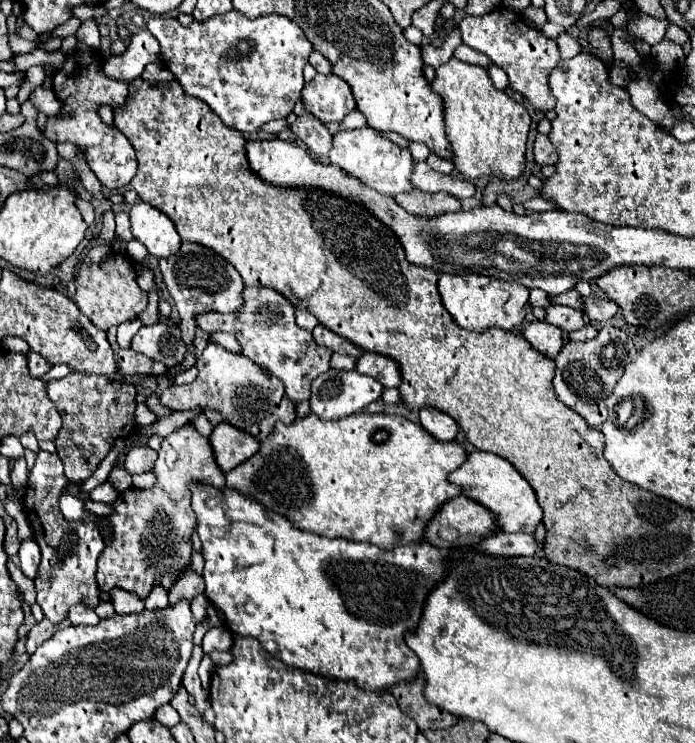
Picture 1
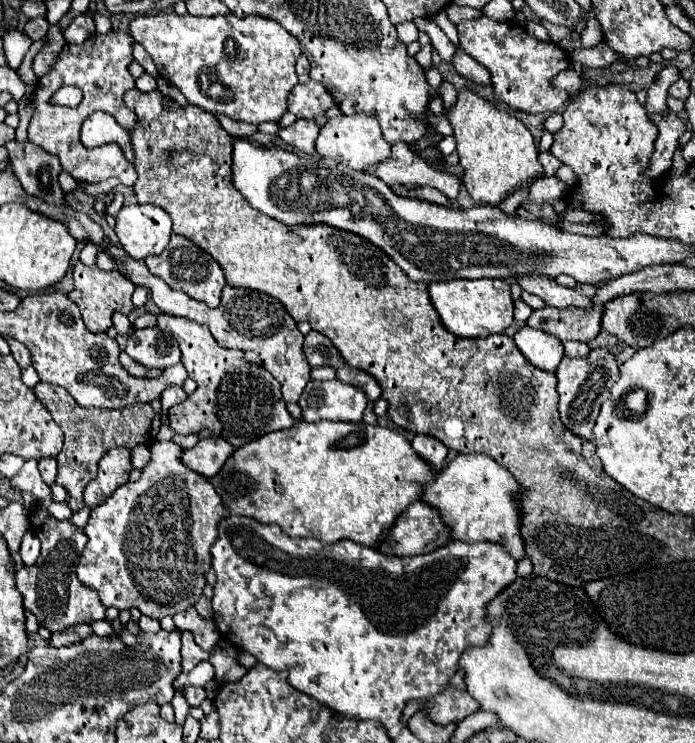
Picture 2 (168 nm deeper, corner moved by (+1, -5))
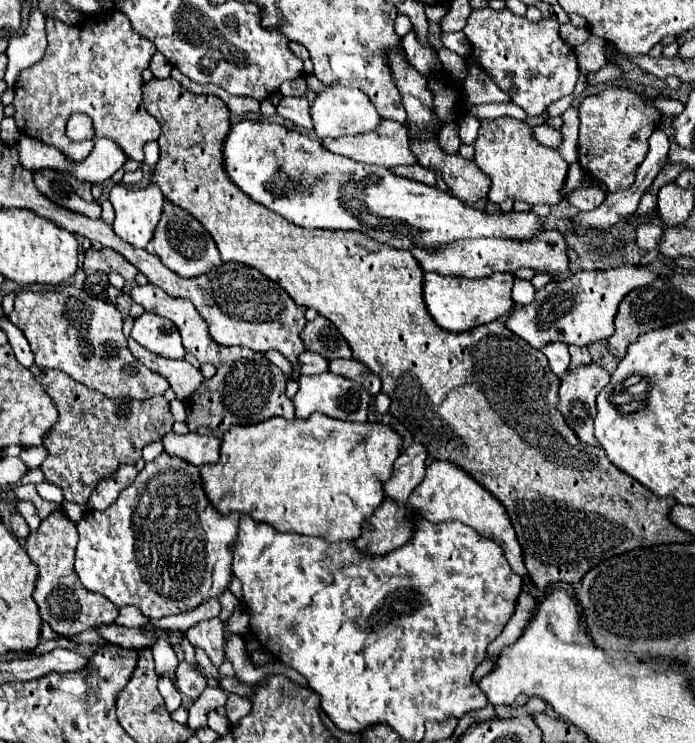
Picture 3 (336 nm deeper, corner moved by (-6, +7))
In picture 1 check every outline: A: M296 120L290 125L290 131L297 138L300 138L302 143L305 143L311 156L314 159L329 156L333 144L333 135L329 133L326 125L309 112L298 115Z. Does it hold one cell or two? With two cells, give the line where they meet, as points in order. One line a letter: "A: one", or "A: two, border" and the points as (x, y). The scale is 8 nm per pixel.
A: one

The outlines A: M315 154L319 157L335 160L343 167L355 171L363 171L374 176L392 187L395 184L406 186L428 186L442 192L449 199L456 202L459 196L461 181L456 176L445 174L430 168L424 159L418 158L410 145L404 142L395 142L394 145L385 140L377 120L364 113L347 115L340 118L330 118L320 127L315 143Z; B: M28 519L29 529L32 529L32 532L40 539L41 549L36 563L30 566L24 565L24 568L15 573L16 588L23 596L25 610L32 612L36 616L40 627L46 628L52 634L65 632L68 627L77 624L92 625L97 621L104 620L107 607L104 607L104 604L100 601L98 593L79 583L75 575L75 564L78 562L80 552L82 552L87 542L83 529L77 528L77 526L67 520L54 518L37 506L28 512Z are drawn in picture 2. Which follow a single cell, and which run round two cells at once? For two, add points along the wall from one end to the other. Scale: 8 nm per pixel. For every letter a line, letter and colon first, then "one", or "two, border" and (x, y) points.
A: two, border (391, 145), (389, 156), (369, 166), (364, 172)
B: one

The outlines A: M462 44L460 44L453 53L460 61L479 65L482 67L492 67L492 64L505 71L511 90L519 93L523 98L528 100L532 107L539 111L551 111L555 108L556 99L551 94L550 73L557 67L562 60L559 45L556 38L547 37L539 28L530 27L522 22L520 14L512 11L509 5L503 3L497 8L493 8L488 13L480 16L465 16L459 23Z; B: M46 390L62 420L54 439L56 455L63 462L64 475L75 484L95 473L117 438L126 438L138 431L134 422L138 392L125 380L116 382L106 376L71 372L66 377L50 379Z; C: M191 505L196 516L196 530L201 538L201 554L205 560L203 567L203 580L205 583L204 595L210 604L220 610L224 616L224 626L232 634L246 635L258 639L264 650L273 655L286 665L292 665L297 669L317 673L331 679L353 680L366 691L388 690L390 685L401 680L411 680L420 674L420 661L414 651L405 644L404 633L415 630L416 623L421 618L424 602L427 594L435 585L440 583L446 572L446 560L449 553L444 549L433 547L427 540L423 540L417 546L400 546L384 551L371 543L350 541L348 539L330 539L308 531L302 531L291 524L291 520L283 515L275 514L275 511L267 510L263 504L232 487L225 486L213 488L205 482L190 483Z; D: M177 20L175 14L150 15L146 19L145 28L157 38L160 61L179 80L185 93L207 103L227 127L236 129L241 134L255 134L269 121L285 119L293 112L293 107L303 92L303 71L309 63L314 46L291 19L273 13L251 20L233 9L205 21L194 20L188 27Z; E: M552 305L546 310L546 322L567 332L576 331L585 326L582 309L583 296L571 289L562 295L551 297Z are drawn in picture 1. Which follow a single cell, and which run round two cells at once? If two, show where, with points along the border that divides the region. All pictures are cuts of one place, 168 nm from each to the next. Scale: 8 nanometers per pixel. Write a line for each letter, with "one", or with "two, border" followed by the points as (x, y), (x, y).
A: two, border (462, 44), (464, 43), (482, 52), (492, 63)
B: one
C: one
D: one
E: two, border (552, 304), (566, 304), (581, 310)

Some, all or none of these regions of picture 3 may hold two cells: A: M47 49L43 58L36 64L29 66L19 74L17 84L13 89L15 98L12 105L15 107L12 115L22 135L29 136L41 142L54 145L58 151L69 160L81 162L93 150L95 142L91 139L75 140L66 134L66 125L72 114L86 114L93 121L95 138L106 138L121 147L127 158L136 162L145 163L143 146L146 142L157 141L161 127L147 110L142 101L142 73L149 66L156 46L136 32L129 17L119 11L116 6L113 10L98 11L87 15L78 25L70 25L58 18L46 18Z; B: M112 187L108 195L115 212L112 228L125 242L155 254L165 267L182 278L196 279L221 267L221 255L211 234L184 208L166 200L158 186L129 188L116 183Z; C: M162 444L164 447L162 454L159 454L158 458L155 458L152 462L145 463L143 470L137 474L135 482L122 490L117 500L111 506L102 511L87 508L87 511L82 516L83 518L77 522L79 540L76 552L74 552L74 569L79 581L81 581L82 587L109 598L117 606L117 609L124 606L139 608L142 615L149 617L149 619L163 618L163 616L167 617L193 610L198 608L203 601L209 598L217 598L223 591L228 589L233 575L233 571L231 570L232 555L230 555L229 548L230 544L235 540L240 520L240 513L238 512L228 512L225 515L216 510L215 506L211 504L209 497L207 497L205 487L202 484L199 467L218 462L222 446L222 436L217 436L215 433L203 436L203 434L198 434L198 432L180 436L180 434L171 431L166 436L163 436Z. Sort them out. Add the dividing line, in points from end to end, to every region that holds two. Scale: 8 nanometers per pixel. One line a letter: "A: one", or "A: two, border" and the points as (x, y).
A: one
B: two, border (165, 198), (163, 213), (156, 226), (155, 234), (145, 246), (146, 248)
C: two, border (164, 451), (169, 454), (178, 455), (198, 467)

